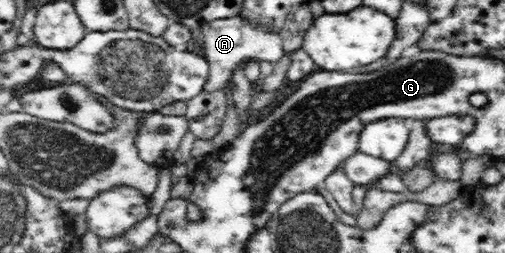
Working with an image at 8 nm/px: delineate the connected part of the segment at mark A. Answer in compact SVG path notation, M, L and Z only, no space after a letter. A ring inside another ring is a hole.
M238 16L209 21L201 26L201 33L203 33L203 38L201 38L202 56L208 62L209 67L205 84L202 86L203 93L227 90L227 83L232 78L232 70L238 62L247 59L259 59L274 63L285 54L279 34L263 30L260 26L251 26L246 20Z

